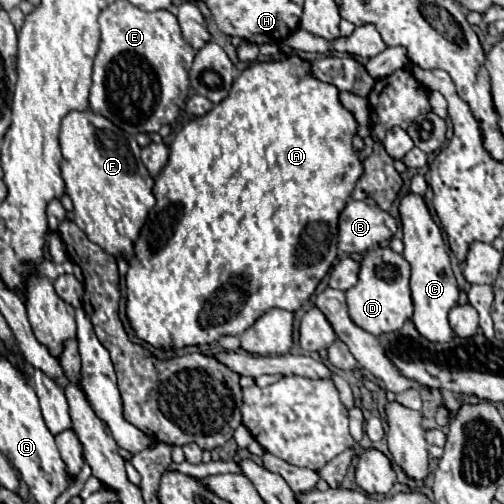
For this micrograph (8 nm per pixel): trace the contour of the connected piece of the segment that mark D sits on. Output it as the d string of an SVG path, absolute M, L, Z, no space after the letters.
M386 246L368 250L362 258L358 284L346 292L346 300L352 322L356 322L362 330L368 330L374 336L400 330L400 326L412 318L414 310L410 294L410 264L402 258L402 254L396 254Z

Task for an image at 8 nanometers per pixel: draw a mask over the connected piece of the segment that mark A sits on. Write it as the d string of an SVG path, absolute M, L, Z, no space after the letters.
M288 56L282 62L254 62L250 64L234 86L226 100L214 106L208 114L190 120L174 138L170 146L170 160L154 180L156 206L148 214L148 222L142 226L138 240L134 242L134 258L126 272L126 318L136 338L148 342L158 350L186 348L214 344L222 336L240 336L250 328L264 312L282 308L296 312L312 296L320 280L328 274L336 260L336 236L338 236L338 214L346 206L356 180L362 174L362 162L352 148L352 136L358 132L358 122L340 102L338 88L312 78L310 64L298 56Z

